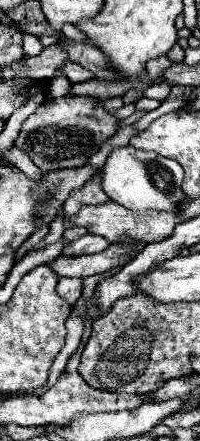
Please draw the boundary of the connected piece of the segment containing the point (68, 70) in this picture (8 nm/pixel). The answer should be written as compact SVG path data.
M71 61L63 63L61 71L63 71L63 75L69 79L69 83L71 83L71 85L73 85L73 83L81 83L81 81L87 81L87 79L89 79L89 71L87 71L85 67L77 65L77 63L71 63Z

